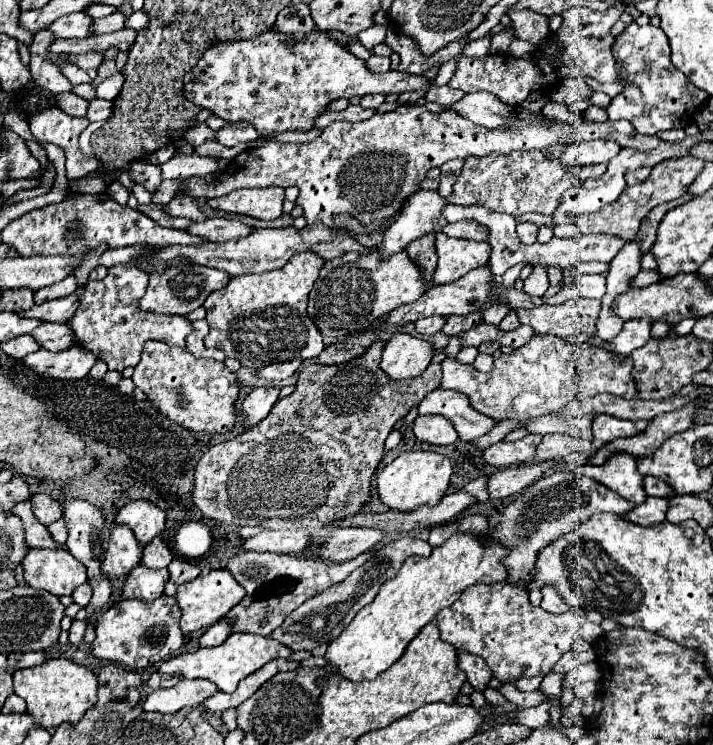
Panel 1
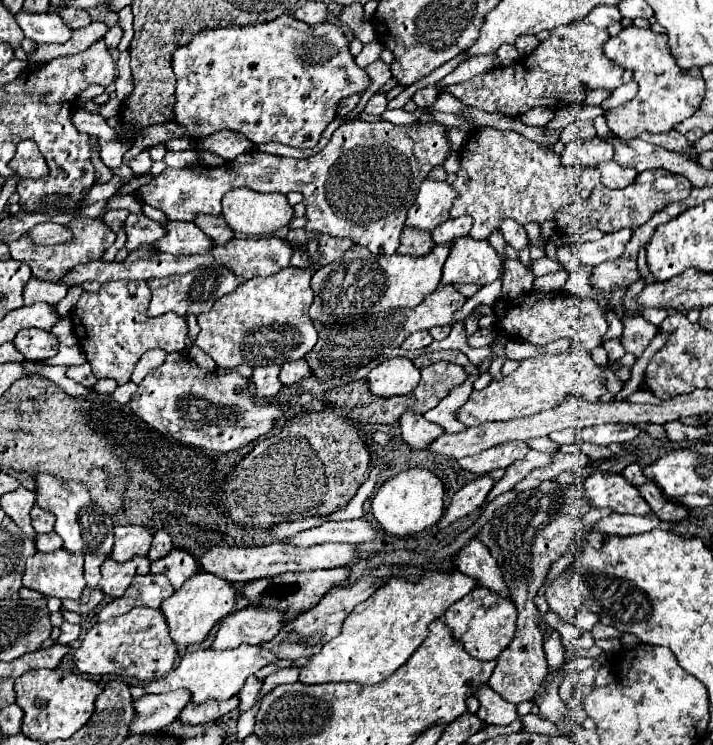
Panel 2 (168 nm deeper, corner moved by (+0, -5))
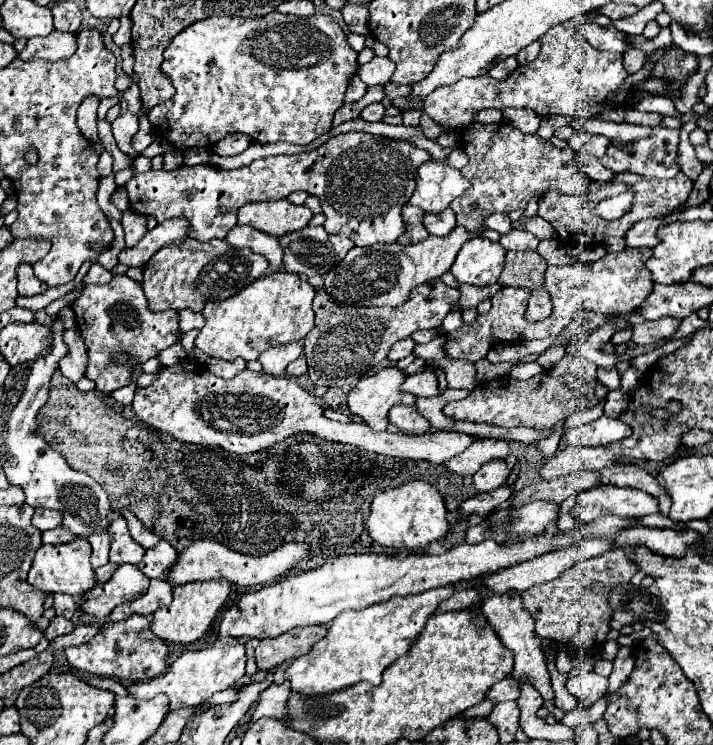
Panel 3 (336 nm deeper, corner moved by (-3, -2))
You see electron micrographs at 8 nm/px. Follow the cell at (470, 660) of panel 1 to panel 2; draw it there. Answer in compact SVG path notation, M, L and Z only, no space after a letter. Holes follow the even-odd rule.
M489 686L481 688L475 694L481 702L481 708L477 712L477 716L485 722L485 724L495 724L495 726L507 726L511 724L519 714L517 714L517 706L505 702L501 696L497 696Z

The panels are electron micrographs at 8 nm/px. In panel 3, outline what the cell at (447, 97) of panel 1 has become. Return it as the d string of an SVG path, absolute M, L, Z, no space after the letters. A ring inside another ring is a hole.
M386 83L386 97L390 99L398 99L398 97L408 97L408 93L412 91L412 85L394 85L394 83Z

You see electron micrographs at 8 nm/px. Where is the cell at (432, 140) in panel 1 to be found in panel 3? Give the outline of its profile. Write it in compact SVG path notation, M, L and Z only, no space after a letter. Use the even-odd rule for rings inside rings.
M350 131L342 135L330 137L324 145L310 153L298 153L298 155L276 155L276 157L264 157L258 161L252 161L246 167L224 171L216 169L212 165L182 165L174 171L146 171L136 173L128 183L128 195L130 195L130 209L142 215L154 215L158 223L172 219L172 217L186 217L192 225L190 237L196 241L210 241L214 237L224 239L230 227L236 225L236 211L240 205L248 201L278 201L286 199L292 191L306 191L320 199L322 211L324 211L324 229L328 233L344 235L358 247L368 247L374 243L396 243L398 237L404 233L404 221L400 217L400 207L404 207L416 187L416 169L430 159L428 151L418 151L418 147L410 141L394 141L382 135L362 133L362 131Z

